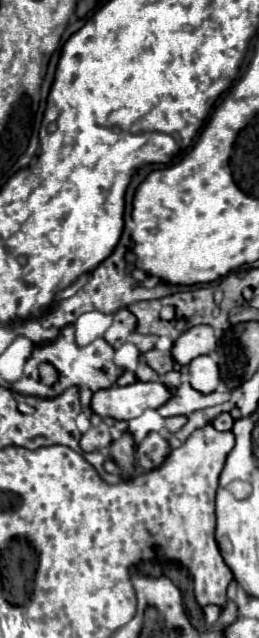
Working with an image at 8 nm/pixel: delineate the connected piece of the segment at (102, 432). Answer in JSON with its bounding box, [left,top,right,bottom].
[80,423,112,451]

